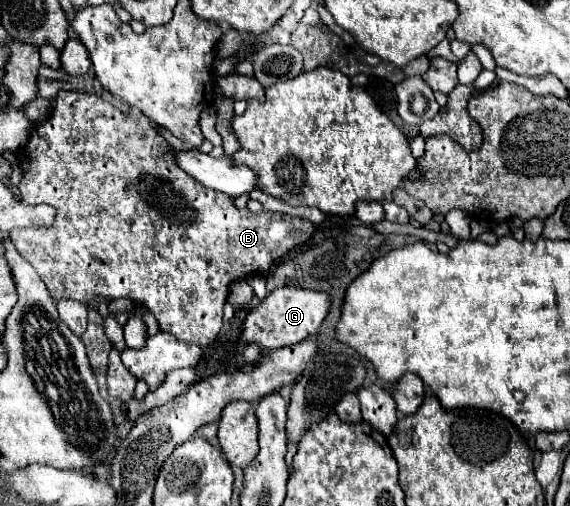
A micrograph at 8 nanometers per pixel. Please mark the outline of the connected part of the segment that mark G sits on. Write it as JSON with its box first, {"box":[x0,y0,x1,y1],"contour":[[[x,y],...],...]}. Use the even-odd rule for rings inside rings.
{"box":[239,287,331,349],"contour":[[[281,287],[271,291],[257,307],[253,307],[243,323],[243,331],[239,337],[241,345],[255,343],[261,349],[279,349],[279,347],[289,347],[297,345],[303,339],[311,337],[317,333],[319,325],[323,323],[327,311],[329,311],[331,299],[325,293],[317,291],[301,291],[295,287]]]}

